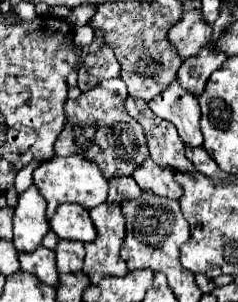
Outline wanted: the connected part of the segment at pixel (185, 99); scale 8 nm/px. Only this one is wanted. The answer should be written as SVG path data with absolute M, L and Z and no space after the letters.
M173 81L161 95L149 101L149 107L161 119L173 123L185 141L187 147L201 147L203 135L199 127L199 103L197 97L181 89L177 81Z

